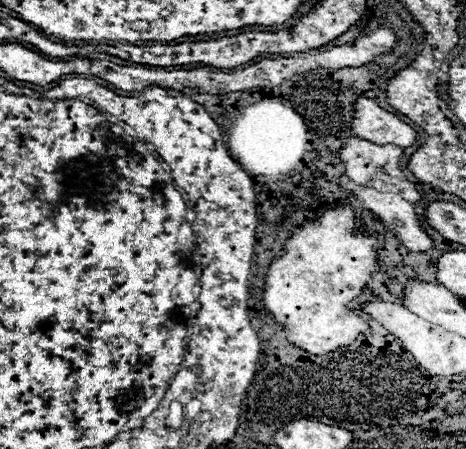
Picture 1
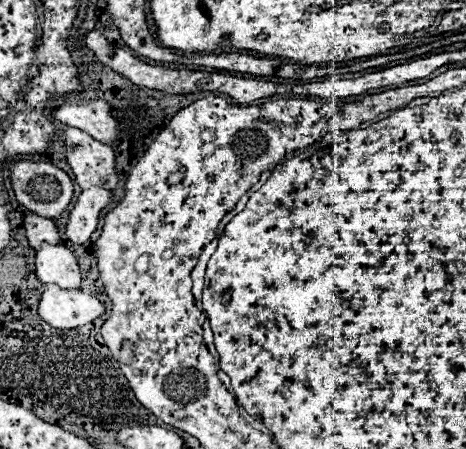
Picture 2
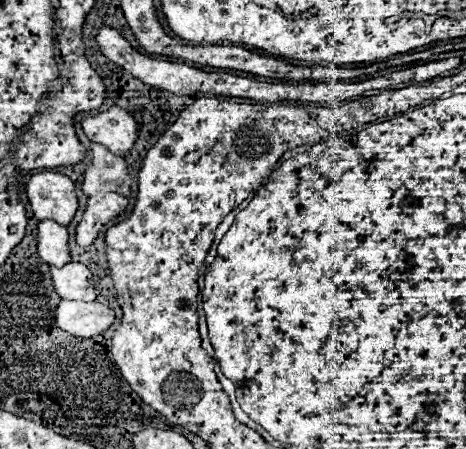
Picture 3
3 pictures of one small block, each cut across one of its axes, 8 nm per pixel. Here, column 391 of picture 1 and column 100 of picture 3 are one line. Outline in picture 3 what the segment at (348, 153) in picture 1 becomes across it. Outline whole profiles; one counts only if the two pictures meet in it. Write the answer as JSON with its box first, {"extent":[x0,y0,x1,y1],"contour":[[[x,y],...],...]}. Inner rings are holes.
{"extent":[82,142,130,196],"contour":[[[90,142],[88,164],[84,170],[82,192],[86,196],[98,192],[118,192],[122,196],[130,194],[130,176],[126,172],[126,162],[122,156],[112,154],[102,144]]]}

